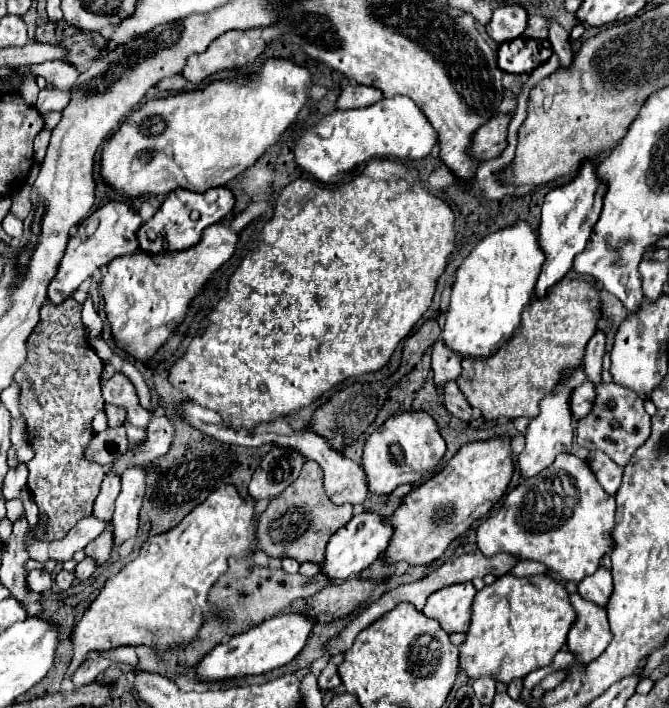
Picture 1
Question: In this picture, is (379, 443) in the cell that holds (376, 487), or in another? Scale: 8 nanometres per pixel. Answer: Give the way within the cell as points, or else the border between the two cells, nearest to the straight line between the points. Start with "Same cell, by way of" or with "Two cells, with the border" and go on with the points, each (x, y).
Same cell, by way of (383, 472)

